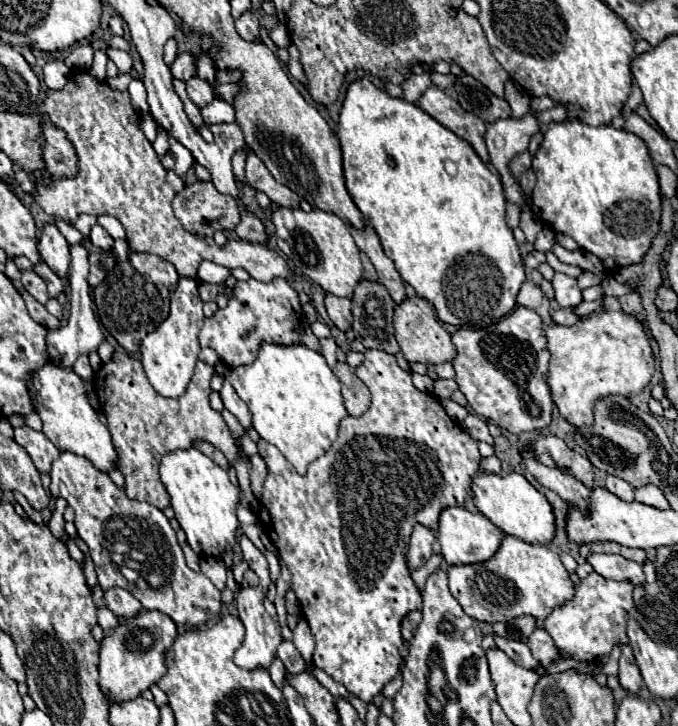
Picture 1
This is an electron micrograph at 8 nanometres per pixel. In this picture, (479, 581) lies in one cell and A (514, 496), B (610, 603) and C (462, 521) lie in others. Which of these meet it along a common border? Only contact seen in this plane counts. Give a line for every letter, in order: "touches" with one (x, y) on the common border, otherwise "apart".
A: touches (521, 539)
B: touches (560, 604)
C: touches (483, 561)

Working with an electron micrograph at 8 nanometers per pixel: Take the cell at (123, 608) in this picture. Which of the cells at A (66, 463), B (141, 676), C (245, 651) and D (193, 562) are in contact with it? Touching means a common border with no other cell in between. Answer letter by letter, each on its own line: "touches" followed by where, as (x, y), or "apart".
A: touches (129, 592)
B: touches (132, 616)
C: apart
D: apart

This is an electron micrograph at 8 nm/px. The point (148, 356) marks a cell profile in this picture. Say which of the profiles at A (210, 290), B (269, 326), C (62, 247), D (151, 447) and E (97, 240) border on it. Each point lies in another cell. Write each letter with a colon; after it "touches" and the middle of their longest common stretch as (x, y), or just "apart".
A: touches (199, 293)
B: touches (199, 333)
C: apart
D: touches (157, 391)
E: apart

